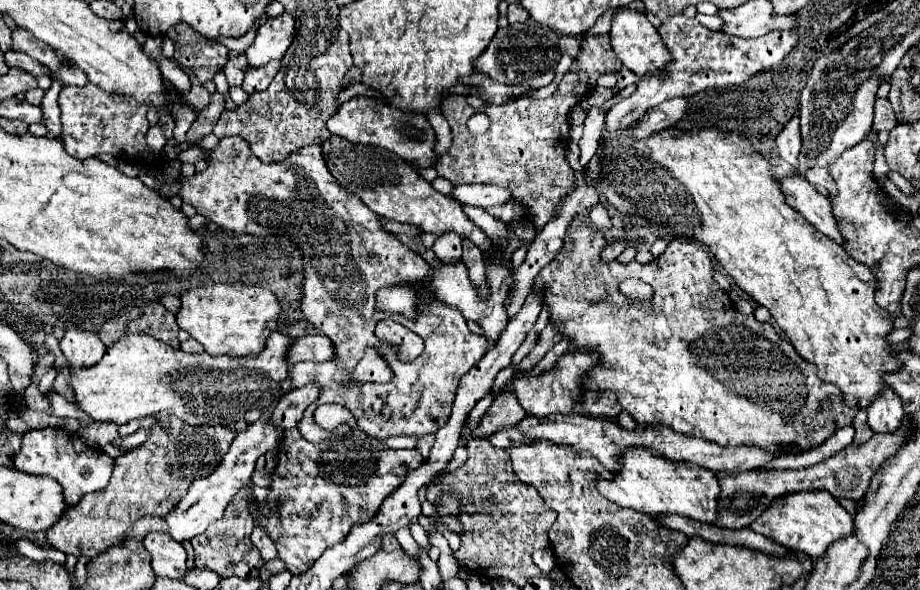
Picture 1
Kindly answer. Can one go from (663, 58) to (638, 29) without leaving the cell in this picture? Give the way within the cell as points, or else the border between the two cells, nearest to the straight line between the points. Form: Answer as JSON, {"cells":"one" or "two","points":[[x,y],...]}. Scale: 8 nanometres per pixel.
{"cells":"one","points":[[653,53]]}

